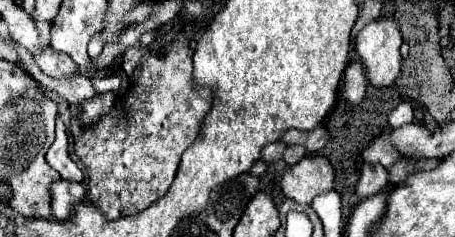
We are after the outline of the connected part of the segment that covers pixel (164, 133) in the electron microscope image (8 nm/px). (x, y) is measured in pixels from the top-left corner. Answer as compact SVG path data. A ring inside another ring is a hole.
M167 34L163 40L153 40L149 46L131 46L131 50L125 50L123 70L127 76L133 76L135 68L139 68L139 78L133 78L131 90L117 100L115 108L101 118L101 122L83 128L81 136L75 138L75 154L89 174L89 200L109 220L133 216L161 198L175 178L183 150L201 130L201 120L209 112L213 96L209 88L193 86L191 54L193 52L181 34Z

